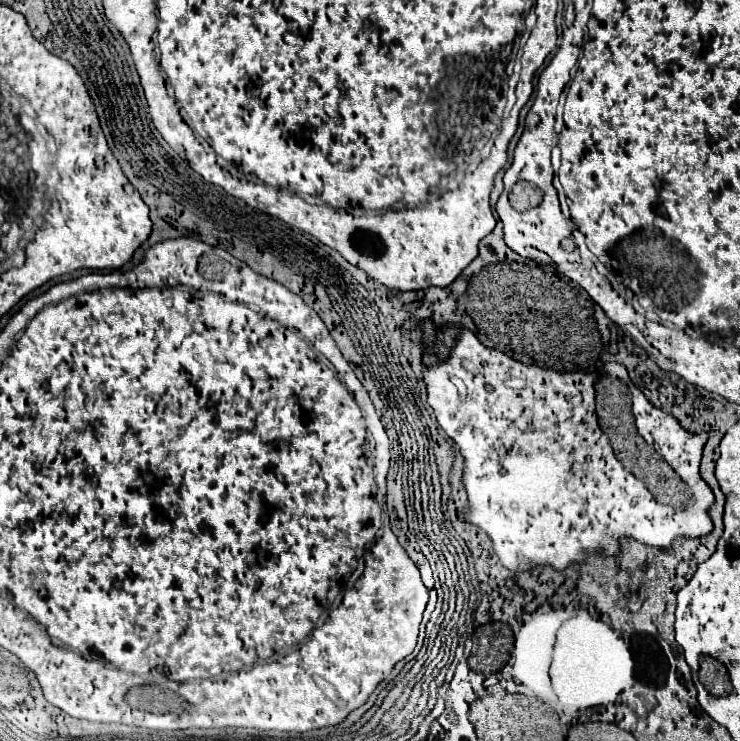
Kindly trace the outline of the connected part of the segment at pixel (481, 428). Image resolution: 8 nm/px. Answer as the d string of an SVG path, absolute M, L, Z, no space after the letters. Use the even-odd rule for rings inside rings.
M465 329L461 333L457 345L453 347L447 363L429 367L423 375L423 381L427 383L427 401L433 407L439 425L459 445L459 451L465 457L463 485L465 485L467 497L469 497L469 511L467 511L465 519L469 523L481 527L491 537L493 549L507 569L527 571L535 565L551 565L553 569L565 569L569 563L583 561L587 557L587 553L595 553L599 549L605 549L603 551L605 555L615 555L621 549L619 541L615 541L619 537L631 537L631 539L637 539L637 541L643 541L643 543L655 545L655 547L671 547L671 543L679 537L701 537L713 529L713 523L711 523L707 511L713 505L715 497L713 497L713 491L709 489L709 485L699 475L701 449L707 441L707 435L683 431L681 425L677 423L677 419L663 413L661 409L655 409L635 385L629 387L631 379L623 365L607 363L603 377L597 381L597 389L595 389L593 375L585 375L585 373L561 375L555 371L545 371L537 365L521 365L519 361L513 361L507 355L501 355L499 351L483 347L479 343L479 339L471 331ZM629 393L631 393L631 405L629 405L629 413L625 415Z

